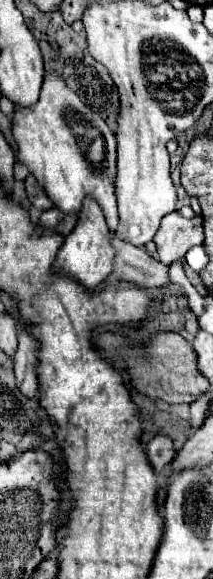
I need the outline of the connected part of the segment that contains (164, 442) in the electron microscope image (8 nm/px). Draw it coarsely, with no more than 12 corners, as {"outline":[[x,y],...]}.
{"outline":[[158,435],[144,445],[156,475],[174,459],[170,437]]}

